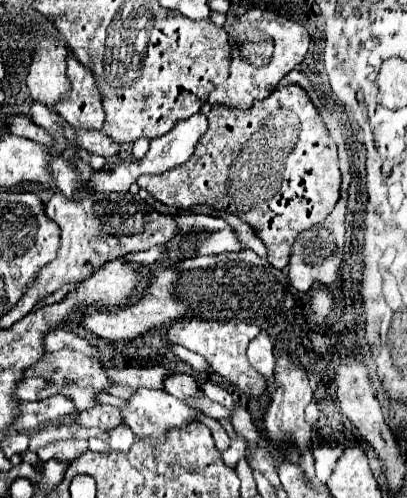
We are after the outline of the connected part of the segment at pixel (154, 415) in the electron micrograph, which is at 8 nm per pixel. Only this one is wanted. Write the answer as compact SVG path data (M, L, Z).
M138 389L120 413L124 425L138 437L150 437L152 443L162 443L170 427L184 427L196 419L198 411L162 389Z

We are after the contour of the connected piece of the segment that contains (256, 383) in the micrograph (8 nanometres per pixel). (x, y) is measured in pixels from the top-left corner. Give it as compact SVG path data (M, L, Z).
M184 317L168 329L166 337L174 345L182 345L182 347L206 357L206 361L212 365L212 369L216 373L224 375L224 379L228 379L238 389L242 389L244 393L248 393L256 399L262 393L262 389L266 389L266 379L260 373L256 373L256 369L250 365L250 361L246 357L246 349L248 349L248 343L258 333L260 333L260 327L250 325L250 323L234 323L234 321L218 323L218 321L200 321L194 317Z

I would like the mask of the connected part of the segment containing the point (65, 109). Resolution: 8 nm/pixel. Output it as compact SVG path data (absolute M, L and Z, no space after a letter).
M74 55L68 57L68 81L68 97L64 97L64 103L58 101L54 111L76 129L102 129L104 107L94 83L94 75L80 61L76 61Z

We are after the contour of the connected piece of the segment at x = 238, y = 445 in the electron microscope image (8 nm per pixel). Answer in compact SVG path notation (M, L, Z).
M236 435L236 437L232 437L230 439L230 447L222 453L222 461L228 465L228 467L236 467L236 463L238 463L238 459L242 459L244 457L244 437L240 437L240 435Z

